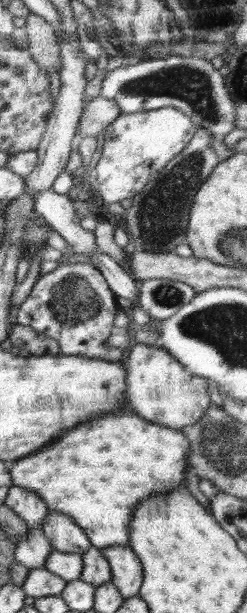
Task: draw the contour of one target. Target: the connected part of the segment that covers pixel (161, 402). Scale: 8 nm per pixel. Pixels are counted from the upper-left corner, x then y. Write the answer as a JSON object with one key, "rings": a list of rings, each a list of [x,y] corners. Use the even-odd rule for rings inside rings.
{"rings":[[[137,342],[130,351],[125,367],[126,397],[137,415],[143,419],[181,430],[184,426],[196,423],[206,414],[210,406],[209,381],[188,371],[163,346]]]}

